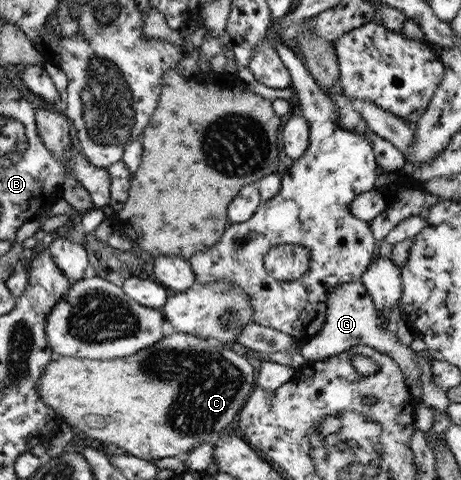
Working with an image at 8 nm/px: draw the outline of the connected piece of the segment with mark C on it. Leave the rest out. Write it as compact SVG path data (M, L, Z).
M173 333L163 336L163 340L159 340L155 346L151 346L151 349L143 350L133 354L132 356L114 359L114 360L88 360L79 359L74 357L61 357L57 356L43 372L41 380L37 382L37 391L39 395L43 397L43 401L47 405L53 407L59 415L65 420L65 422L75 426L80 433L95 441L101 441L104 443L115 444L119 448L124 448L129 454L136 456L143 460L159 460L159 458L176 457L183 453L189 453L193 450L195 444L203 442L203 440L212 439L216 436L216 433L221 433L228 424L231 424L237 416L237 412L240 412L243 405L246 404L247 398L251 396L255 388L255 368L252 366L249 358L245 356L239 356L231 349L221 347L215 342L209 340L203 340L197 336L185 333Z

